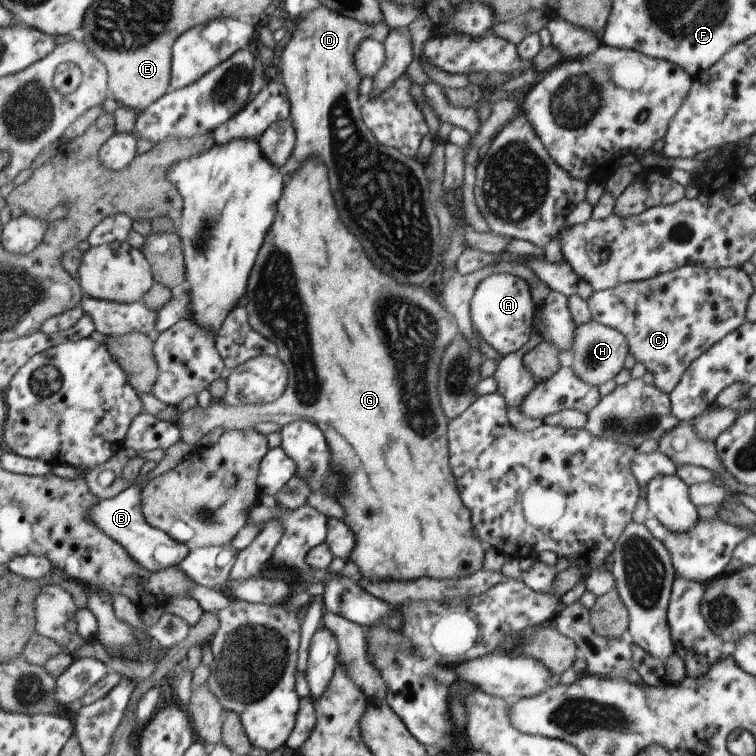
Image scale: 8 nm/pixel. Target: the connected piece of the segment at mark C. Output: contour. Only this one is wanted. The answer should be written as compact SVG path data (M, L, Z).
M685 265L646 281L623 283L594 291L587 302L592 319L620 332L626 338L629 354L654 375L654 383L659 391L670 395L698 356L745 322L747 305L754 292L748 274L741 267L710 269L703 265Z

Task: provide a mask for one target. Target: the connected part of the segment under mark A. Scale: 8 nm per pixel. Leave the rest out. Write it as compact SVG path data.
M494 274L481 281L474 292L470 315L473 328L500 355L522 350L531 340L535 306L530 285L512 274Z

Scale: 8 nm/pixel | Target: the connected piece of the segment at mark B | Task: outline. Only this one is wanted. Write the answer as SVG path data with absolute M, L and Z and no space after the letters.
M132 485L116 497L100 500L90 510L90 518L111 540L121 545L139 565L152 572L166 570L178 564L190 552L190 546L174 541L162 530L150 527L142 513L141 488Z

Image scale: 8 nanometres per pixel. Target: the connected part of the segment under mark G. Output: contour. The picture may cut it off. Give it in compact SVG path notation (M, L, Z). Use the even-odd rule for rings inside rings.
M319 159L308 160L294 176L286 177L286 188L284 188L284 194L282 194L280 204L278 204L276 222L272 224L270 232L266 234L266 240L264 240L264 244L262 244L262 248L258 252L258 260L256 260L247 281L245 296L249 300L247 316L250 327L264 338L270 338L278 346L278 358L284 362L284 366L288 370L287 386L282 396L274 403L244 403L236 406L226 404L223 400L212 400L210 407L206 411L202 411L199 406L196 406L186 412L180 412L176 405L163 404L152 393L142 394L140 396L143 400L144 412L152 414L155 418L175 423L179 427L181 440L194 447L197 447L200 440L216 427L226 428L226 431L250 429L256 427L256 424L264 422L273 422L284 427L301 419L310 420L316 426L320 426L320 430L324 432L324 438L326 438L328 448L330 448L331 470L336 477L340 476L344 480L344 484L339 484L339 491L335 496L335 500L344 509L343 522L347 528L350 528L355 539L355 548L349 555L348 561L353 562L358 567L360 571L358 576L361 576L362 579L376 582L376 580L388 580L388 578L390 580L416 580L416 578L422 578L422 576L434 578L434 576L450 576L450 574L456 576L456 574L460 574L460 576L464 577L464 574L475 574L483 569L489 545L482 543L475 534L475 529L471 522L471 513L462 502L459 489L456 488L456 478L452 476L452 470L450 470L450 464L448 464L449 441L447 433L449 421L442 411L437 392L440 358L444 355L447 345L460 334L459 326L454 316L445 310L445 306L439 304L438 300L434 300L430 294L426 294L420 285L398 284L398 282L390 280L384 272L380 272L368 260L368 256L364 254L362 244L340 222L336 206L334 206L334 198L330 194L328 180L327 168L319 162Z

